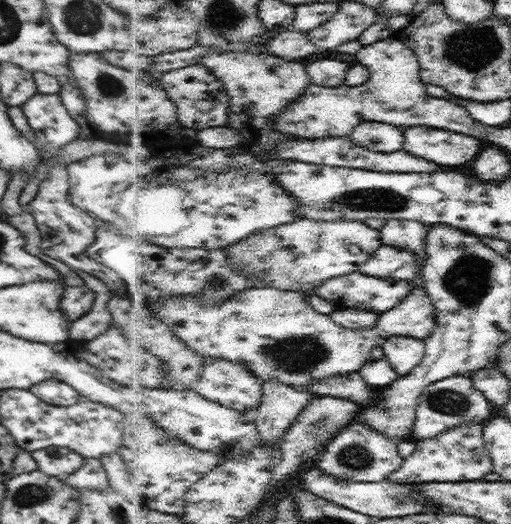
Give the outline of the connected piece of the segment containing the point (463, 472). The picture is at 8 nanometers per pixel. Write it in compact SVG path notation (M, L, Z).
M488 419L480 424L469 422L441 434L440 437L418 440L417 450L405 458L405 464L391 474L391 479L408 485L414 482L464 482L486 478L490 472L495 472L493 455L487 449L485 439L485 426L488 422Z

